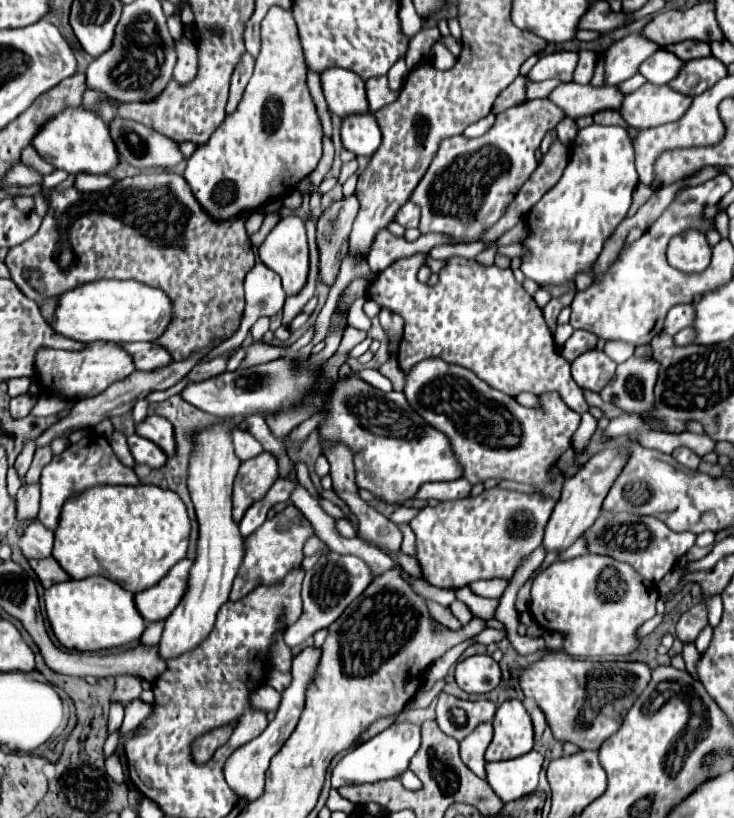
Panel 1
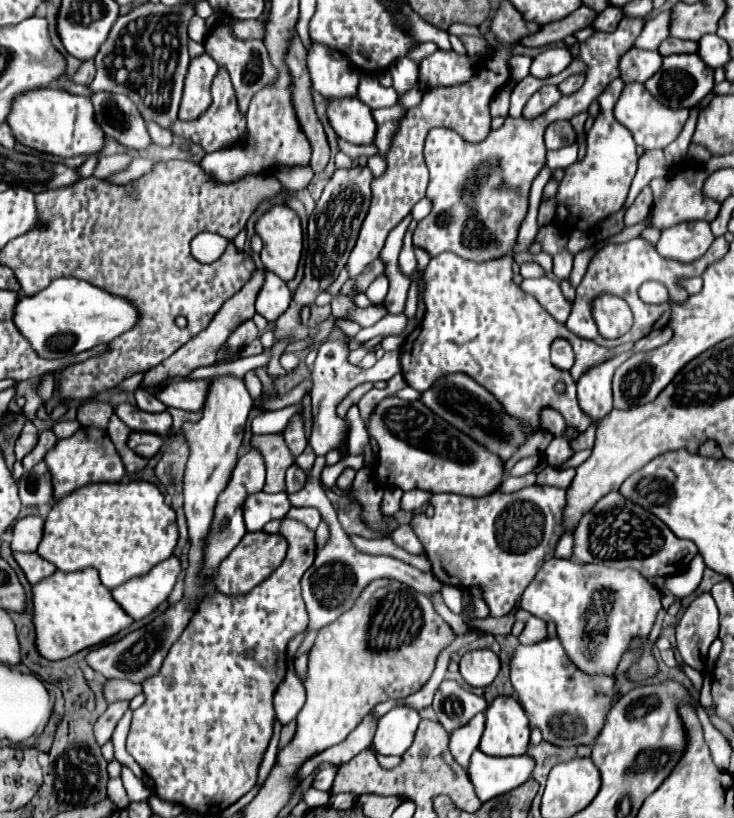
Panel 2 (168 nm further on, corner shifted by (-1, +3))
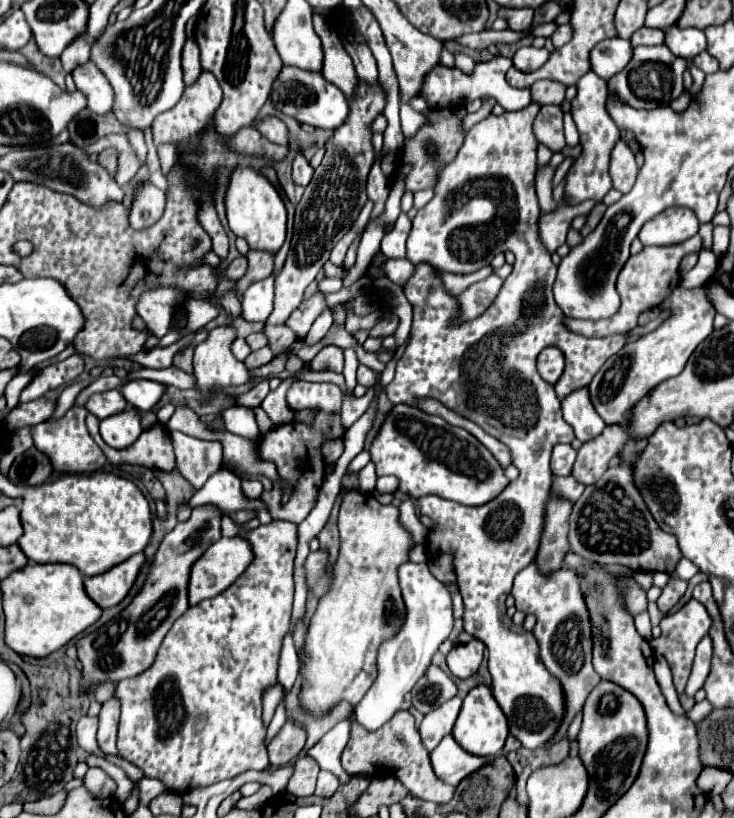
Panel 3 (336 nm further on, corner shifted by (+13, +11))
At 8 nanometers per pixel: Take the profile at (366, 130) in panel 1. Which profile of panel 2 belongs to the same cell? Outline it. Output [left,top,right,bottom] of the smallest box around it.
[327,99,375,145]

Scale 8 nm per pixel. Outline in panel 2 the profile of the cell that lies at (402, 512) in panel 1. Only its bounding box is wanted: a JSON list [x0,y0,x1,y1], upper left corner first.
[383,489,401,515]

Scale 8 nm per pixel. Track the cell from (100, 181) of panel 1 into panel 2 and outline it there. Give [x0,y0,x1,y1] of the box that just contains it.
[109,159,155,185]

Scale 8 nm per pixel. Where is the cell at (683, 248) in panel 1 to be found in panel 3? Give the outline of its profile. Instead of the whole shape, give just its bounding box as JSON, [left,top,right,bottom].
[639,207,699,245]

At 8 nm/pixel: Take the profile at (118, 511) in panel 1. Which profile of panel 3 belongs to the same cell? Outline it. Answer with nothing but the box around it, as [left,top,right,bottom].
[17,471,153,577]

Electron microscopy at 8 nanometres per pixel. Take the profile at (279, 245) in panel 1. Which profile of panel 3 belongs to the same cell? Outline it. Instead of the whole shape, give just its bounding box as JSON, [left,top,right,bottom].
[227,167,287,255]

